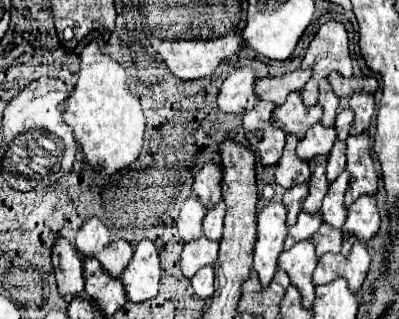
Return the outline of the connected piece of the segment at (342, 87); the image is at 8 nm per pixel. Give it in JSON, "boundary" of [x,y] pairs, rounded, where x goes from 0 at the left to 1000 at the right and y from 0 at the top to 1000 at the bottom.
{"boundary":[[[827,226],[822,257],[832,263],[842,301],[852,301],[852,307],[862,307],[862,301],[872,307],[892,282],[922,282],[922,288],[937,295],[942,276],[947,276],[947,251],[937,238],[877,238],[877,245],[862,245],[852,226]]]}

